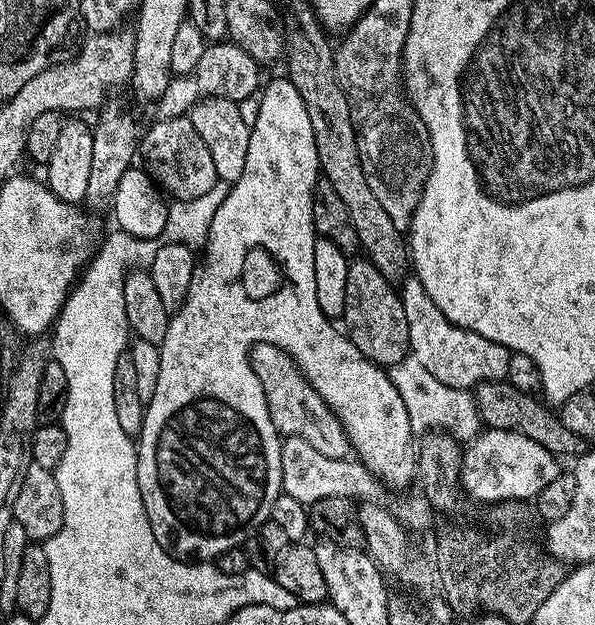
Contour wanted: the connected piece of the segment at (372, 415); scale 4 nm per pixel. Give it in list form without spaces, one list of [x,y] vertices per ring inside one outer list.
[[[285,76],[278,77],[275,81],[265,82],[261,90],[259,101],[259,114],[254,126],[250,127],[250,138],[248,139],[248,156],[244,159],[244,175],[231,184],[226,193],[224,203],[216,207],[216,215],[212,215],[210,230],[206,236],[204,252],[197,262],[192,275],[191,286],[188,289],[186,301],[170,318],[168,331],[164,335],[162,344],[158,346],[160,351],[160,379],[156,379],[156,392],[152,399],[145,402],[146,414],[142,424],[142,432],[136,441],[138,450],[138,486],[144,503],[144,511],[148,515],[148,523],[152,523],[152,535],[164,547],[167,553],[177,557],[179,561],[192,561],[195,563],[213,562],[219,555],[229,549],[237,549],[245,546],[246,540],[259,529],[263,523],[270,520],[272,503],[276,503],[278,497],[266,497],[262,493],[262,461],[250,461],[250,437],[230,437],[230,425],[218,425],[218,421],[190,421],[190,397],[222,397],[222,401],[230,401],[230,381],[226,377],[234,377],[234,385],[238,385],[238,377],[246,381],[250,377],[252,367],[250,366],[250,347],[263,341],[280,347],[298,365],[298,370],[306,376],[306,382],[324,399],[324,403],[338,416],[342,424],[342,430],[350,440],[351,450],[356,454],[357,460],[378,477],[386,486],[387,490],[406,489],[410,480],[416,477],[416,434],[410,429],[409,421],[405,418],[401,399],[398,391],[390,381],[390,374],[381,365],[376,365],[368,360],[361,351],[356,348],[349,337],[337,324],[331,323],[320,311],[320,303],[316,303],[316,271],[314,270],[314,243],[316,234],[314,232],[314,220],[312,219],[312,199],[314,190],[317,189],[320,180],[318,167],[318,156],[316,155],[316,139],[312,139],[312,122],[308,119],[308,110],[304,108],[304,99],[300,99],[300,91]]]

